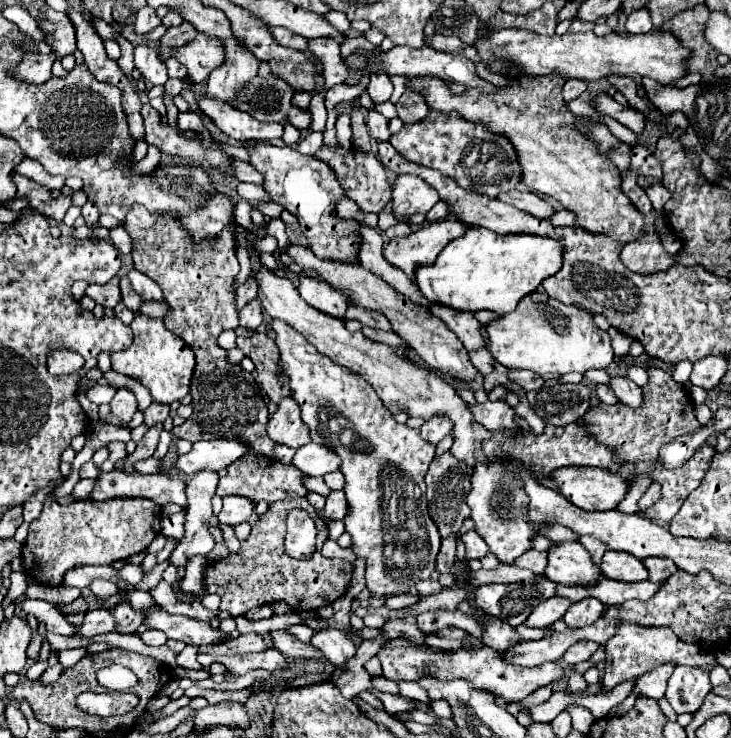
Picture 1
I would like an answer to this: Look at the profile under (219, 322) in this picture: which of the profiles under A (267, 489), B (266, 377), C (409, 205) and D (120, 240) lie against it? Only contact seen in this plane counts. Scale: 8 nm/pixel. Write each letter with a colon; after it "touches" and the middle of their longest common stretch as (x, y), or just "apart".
A: touches (261, 454)
B: touches (260, 388)
C: apart
D: touches (129, 237)

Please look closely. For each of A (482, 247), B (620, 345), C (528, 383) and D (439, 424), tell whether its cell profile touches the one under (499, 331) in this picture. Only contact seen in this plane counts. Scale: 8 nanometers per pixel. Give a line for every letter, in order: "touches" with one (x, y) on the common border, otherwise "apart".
A: touches (518, 303)
B: touches (610, 343)
C: touches (526, 370)
D: apart

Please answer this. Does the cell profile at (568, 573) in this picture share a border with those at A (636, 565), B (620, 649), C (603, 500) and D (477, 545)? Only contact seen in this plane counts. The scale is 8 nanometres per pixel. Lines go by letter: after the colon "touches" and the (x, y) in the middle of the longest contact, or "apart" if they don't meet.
A: touches (602, 571)
B: apart
C: apart
D: apart

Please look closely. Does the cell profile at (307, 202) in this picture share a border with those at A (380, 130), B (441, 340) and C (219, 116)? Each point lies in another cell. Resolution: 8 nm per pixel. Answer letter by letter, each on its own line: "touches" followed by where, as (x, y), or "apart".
A: apart
B: touches (328, 259)
C: touches (257, 140)

